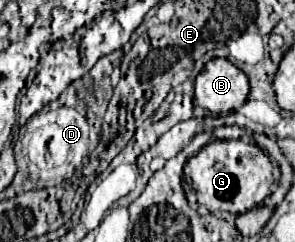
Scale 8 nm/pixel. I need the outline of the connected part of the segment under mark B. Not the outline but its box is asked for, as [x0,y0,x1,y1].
[194,58,248,116]

